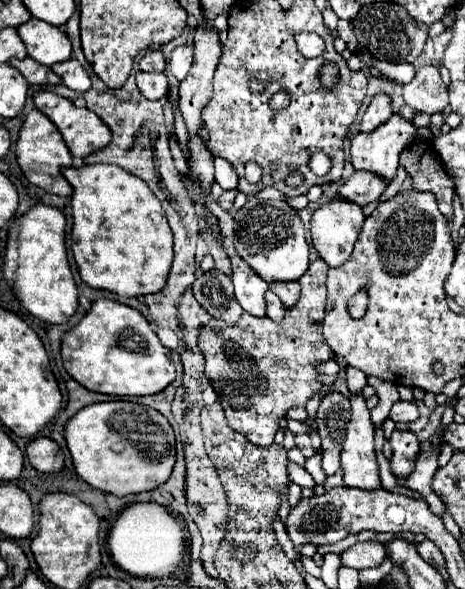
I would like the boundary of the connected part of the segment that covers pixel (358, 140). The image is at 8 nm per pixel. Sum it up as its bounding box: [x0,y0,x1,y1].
[350,113,416,181]

